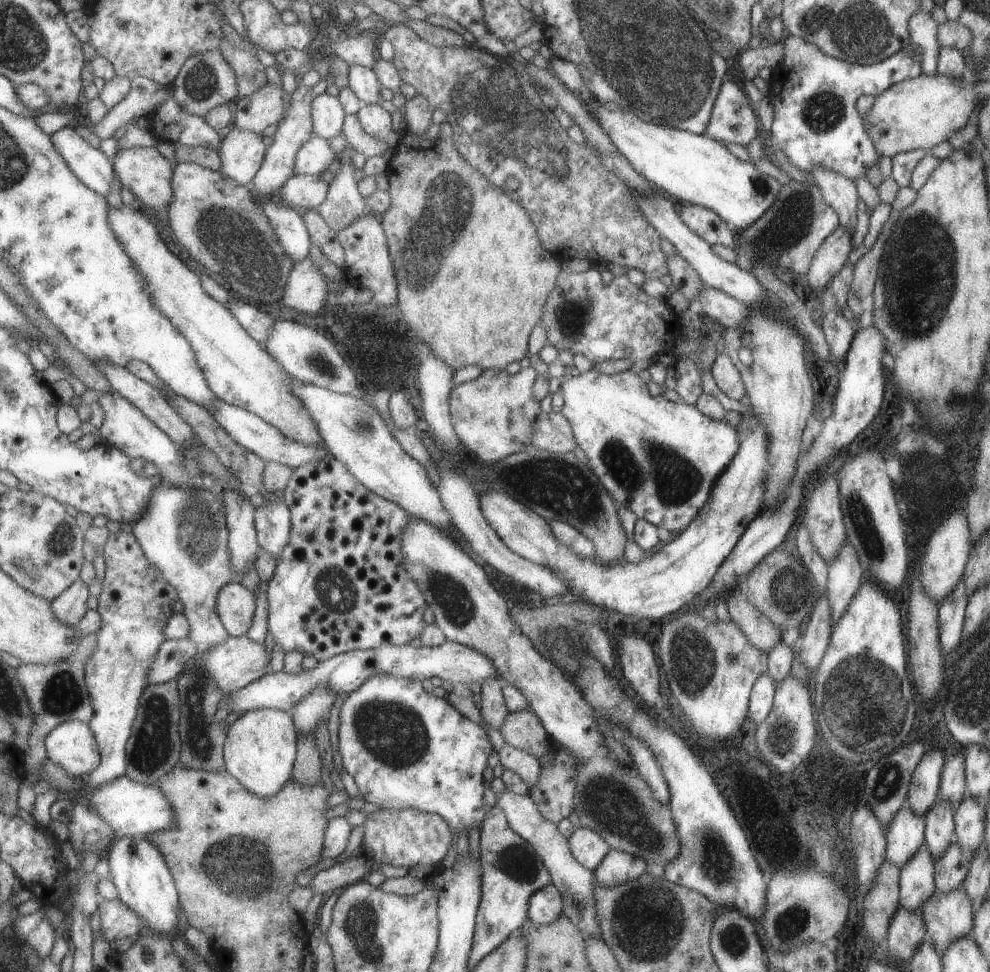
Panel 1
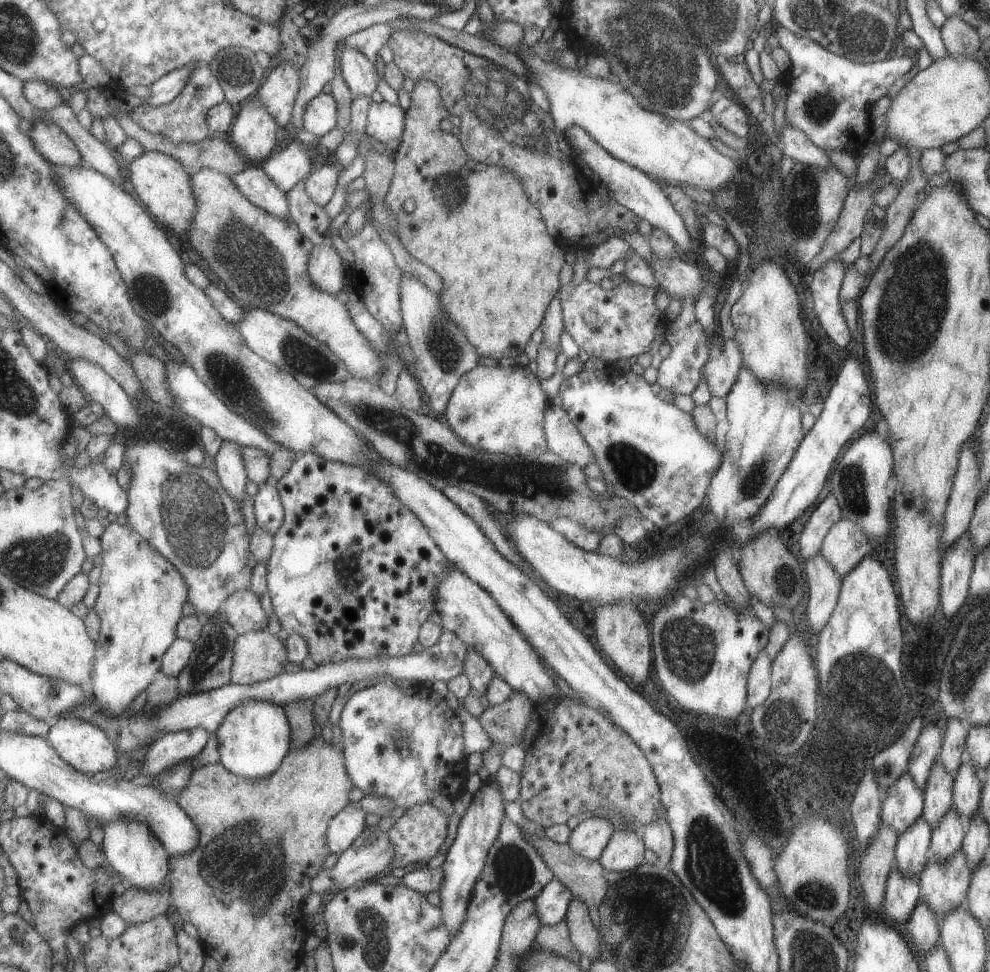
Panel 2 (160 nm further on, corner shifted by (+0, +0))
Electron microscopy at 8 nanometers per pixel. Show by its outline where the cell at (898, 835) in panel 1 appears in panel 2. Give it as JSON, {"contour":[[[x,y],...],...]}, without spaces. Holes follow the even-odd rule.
{"contour":[[[903,772],[891,786],[885,788],[885,792],[881,792],[880,822],[887,824],[896,836],[922,816],[922,810],[922,792],[907,772]]]}

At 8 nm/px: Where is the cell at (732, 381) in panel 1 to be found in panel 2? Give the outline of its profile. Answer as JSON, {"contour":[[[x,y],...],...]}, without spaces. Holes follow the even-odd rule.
{"contour":[[[733,338],[720,341],[720,345],[718,354],[703,366],[700,380],[707,384],[710,396],[724,398],[729,394],[731,386],[735,384],[735,378],[737,378],[742,362],[739,348]]]}

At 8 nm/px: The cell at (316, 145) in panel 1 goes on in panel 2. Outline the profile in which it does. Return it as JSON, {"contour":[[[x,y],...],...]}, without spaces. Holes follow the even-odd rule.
{"contour":[[[300,141],[287,143],[284,148],[276,150],[271,158],[267,158],[259,166],[271,176],[271,180],[289,193],[294,186],[304,180],[311,172],[313,147]]]}

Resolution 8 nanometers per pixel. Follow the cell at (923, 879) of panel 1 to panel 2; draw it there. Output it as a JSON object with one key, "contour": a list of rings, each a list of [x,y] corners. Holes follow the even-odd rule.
{"contour":[[[919,816],[907,830],[896,836],[894,863],[901,876],[916,878],[923,872],[923,866],[927,866],[927,860],[932,858],[931,830],[922,816]]]}

